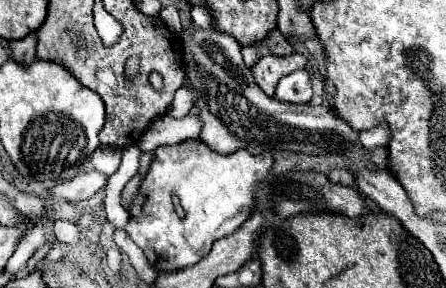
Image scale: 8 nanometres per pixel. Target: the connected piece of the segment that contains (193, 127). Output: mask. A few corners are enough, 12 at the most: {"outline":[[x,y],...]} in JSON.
{"outline":[[198,115],[156,119],[138,147],[154,153],[160,145],[194,139]]}

